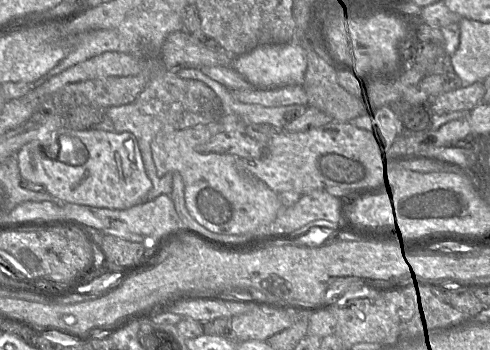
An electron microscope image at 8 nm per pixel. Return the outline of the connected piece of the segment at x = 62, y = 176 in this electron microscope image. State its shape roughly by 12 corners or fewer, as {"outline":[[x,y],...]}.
{"outline":[[44,130],[23,180],[63,203],[125,210],[152,188],[130,132]]}

